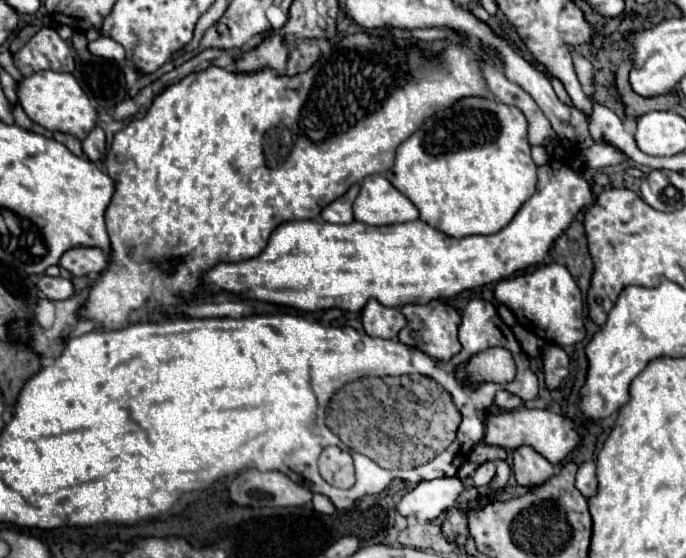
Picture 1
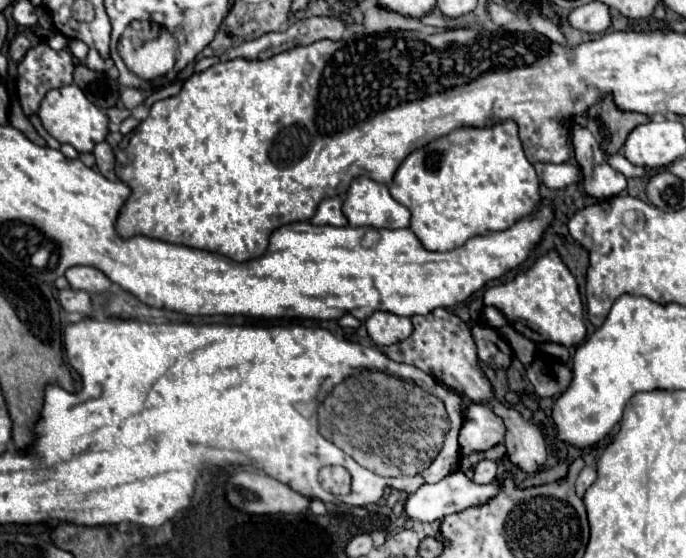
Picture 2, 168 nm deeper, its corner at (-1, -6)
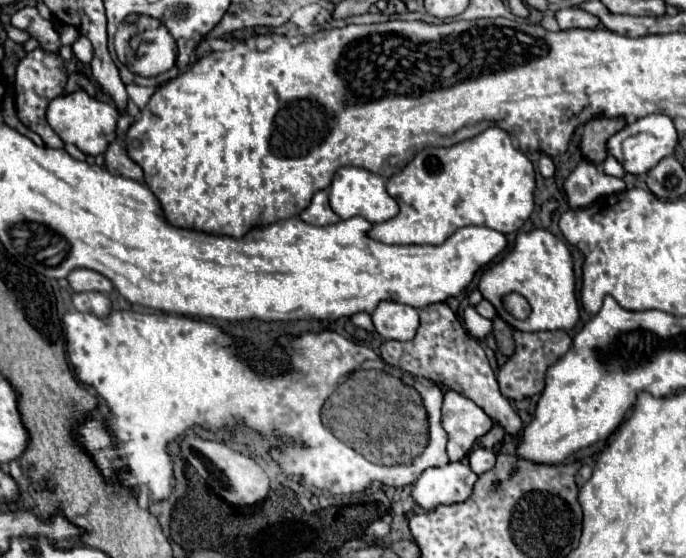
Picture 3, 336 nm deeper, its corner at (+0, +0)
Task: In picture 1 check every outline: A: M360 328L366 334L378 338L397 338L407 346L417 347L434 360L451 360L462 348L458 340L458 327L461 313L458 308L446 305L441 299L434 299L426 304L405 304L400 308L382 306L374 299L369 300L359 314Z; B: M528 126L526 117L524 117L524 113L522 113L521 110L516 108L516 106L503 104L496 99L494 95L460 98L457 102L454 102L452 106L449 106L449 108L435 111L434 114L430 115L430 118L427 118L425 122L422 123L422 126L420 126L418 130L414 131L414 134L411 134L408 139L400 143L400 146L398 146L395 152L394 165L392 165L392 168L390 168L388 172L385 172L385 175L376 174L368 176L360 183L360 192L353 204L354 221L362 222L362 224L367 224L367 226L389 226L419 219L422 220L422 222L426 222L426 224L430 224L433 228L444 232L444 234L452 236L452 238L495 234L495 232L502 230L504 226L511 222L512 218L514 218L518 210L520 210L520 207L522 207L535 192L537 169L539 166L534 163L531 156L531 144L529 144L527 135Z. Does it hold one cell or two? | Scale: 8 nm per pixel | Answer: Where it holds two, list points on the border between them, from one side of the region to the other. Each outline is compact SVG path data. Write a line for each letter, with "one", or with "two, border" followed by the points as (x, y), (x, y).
A: two, border (399, 308), (405, 318), (405, 324), (399, 330), (397, 337)
B: two, border (385, 175), (413, 203), (419, 212), (419, 218)

